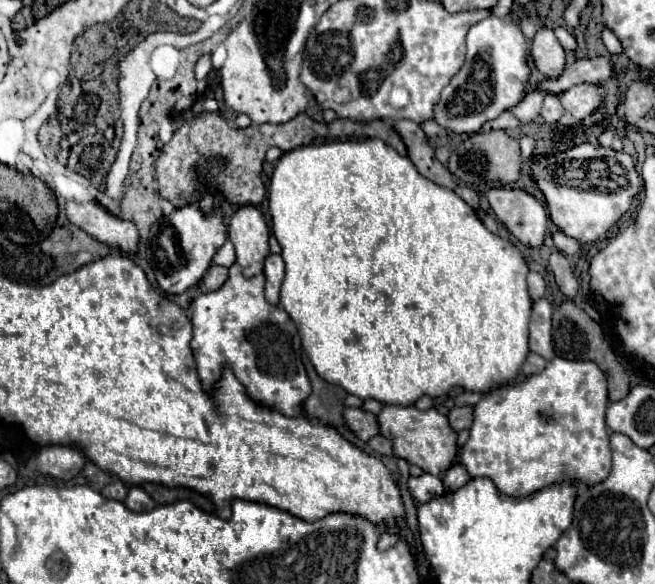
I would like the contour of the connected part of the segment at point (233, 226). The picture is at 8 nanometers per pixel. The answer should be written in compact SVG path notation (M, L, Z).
M248 205L240 207L228 225L228 239L236 247L236 263L240 263L244 277L262 273L264 261L270 253L270 229L260 209Z

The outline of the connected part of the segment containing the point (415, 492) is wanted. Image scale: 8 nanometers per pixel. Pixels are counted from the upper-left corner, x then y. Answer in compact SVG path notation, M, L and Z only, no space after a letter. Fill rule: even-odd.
M422 473L420 477L410 477L408 489L418 503L426 503L438 495L444 495L442 479L436 475L430 475L430 473Z

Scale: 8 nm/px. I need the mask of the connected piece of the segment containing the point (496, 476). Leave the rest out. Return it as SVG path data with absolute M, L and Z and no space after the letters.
M554 357L540 373L510 383L474 405L470 439L460 451L460 461L468 469L470 477L488 477L502 493L512 497L530 495L564 479L588 485L600 483L612 469L610 433L604 421L606 407L606 375L594 361L568 361Z

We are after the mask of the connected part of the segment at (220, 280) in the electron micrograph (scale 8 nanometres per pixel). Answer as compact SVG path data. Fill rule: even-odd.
M212 265L212 267L204 273L204 277L202 277L202 281L200 281L198 287L200 287L202 293L210 293L210 291L220 289L226 279L228 279L228 267Z

